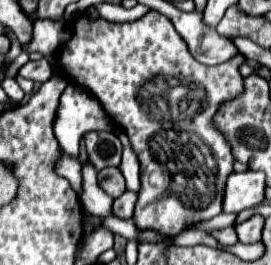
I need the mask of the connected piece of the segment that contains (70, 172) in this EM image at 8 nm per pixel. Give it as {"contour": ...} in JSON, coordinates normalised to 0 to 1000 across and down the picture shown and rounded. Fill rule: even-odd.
{"contour":[[[232,581],[225,604],[210,611],[210,657],[240,664],[292,740],[306,732],[306,664],[299,664],[299,611],[292,604],[269,604],[247,581]]]}

